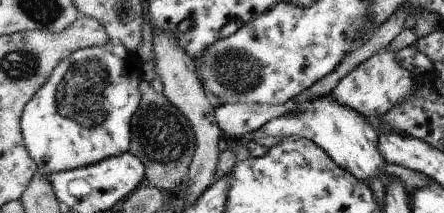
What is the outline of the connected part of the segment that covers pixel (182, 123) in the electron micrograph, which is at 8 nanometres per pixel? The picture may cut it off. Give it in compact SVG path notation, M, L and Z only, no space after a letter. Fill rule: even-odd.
M145 79L141 89L142 100L133 116L133 140L128 152L145 163L147 184L161 190L173 188L188 176L187 170L190 170L189 164L196 149L196 136L186 115L174 103L169 104L170 99L165 94L157 93Z

